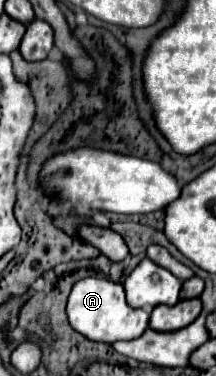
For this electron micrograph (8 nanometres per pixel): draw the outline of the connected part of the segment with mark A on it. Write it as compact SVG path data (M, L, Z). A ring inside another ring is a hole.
M85 278L79 280L69 296L67 316L71 326L87 338L95 342L117 342L117 340L133 340L139 338L149 326L149 312L131 308L125 300L125 288L119 282L99 280L99 278Z

